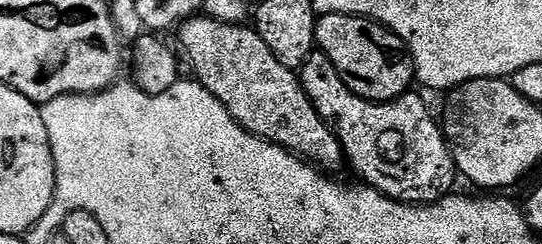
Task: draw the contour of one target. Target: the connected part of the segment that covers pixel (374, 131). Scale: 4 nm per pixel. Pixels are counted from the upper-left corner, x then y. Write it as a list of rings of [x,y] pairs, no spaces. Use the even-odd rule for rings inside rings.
[[[314,51],[297,72],[300,86],[305,90],[317,114],[331,127],[331,132],[343,147],[346,163],[360,176],[368,188],[375,188],[383,196],[398,200],[401,204],[437,204],[444,196],[452,195],[451,188],[457,181],[455,159],[451,156],[451,145],[443,134],[440,121],[431,117],[427,104],[419,96],[408,94],[396,100],[376,102],[366,100],[349,90],[343,79],[333,70],[333,62],[324,52]]]

